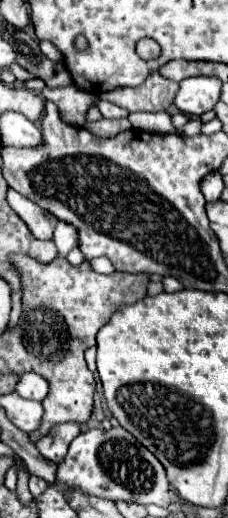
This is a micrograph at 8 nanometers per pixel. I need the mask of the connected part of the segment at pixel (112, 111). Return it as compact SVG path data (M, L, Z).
M100 101L100 103L98 103L98 109L100 109L100 113L102 113L106 119L128 117L128 109L124 109L124 107L118 107L116 103L110 103L110 101Z

